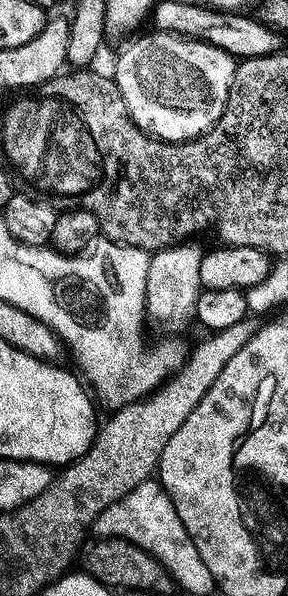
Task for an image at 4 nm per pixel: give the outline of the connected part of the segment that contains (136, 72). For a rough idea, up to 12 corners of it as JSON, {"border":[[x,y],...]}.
{"border":[[151,31],[113,80],[140,133],[195,143],[225,115],[236,58]]}

